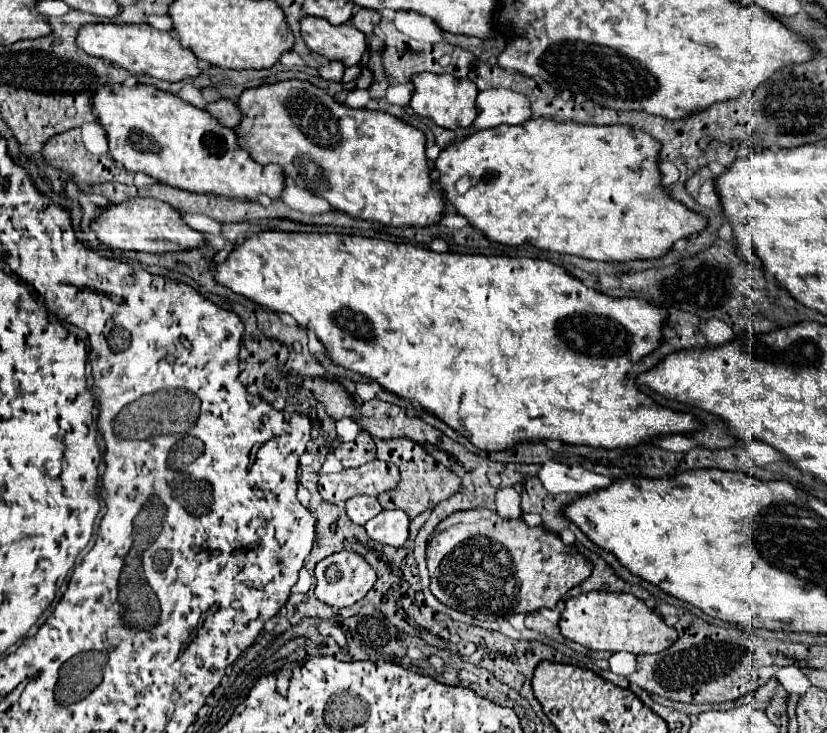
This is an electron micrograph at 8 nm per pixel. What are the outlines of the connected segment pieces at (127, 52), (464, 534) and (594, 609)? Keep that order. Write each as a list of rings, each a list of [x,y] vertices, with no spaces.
[[[99,23],[99,25],[85,25],[79,31],[77,45],[95,57],[101,57],[105,61],[111,61],[123,69],[127,69],[131,75],[149,75],[163,81],[183,81],[183,79],[195,79],[201,75],[199,59],[195,53],[179,43],[179,39],[171,37],[171,33],[157,31],[149,25],[113,25],[113,23]]]
[[[485,507],[451,513],[437,525],[427,547],[427,567],[431,575],[431,593],[441,603],[469,613],[479,621],[495,621],[515,613],[533,613],[541,607],[555,609],[557,601],[571,587],[581,585],[593,571],[593,563],[575,547],[569,549],[559,535],[543,527],[529,527],[523,519],[503,519]]]
[[[589,591],[569,597],[559,621],[561,633],[595,651],[627,651],[635,655],[659,653],[677,641],[677,631],[651,611],[639,597],[631,593],[609,593],[609,591]]]

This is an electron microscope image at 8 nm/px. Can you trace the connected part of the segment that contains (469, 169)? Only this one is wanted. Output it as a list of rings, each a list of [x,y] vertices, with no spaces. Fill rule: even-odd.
[[[533,117],[533,121],[527,121],[523,125],[499,125],[499,127],[493,127],[493,129],[477,131],[477,133],[465,137],[463,141],[457,141],[457,143],[445,147],[443,153],[439,155],[437,163],[435,163],[435,169],[439,173],[439,185],[445,193],[445,199],[457,209],[457,213],[467,217],[473,227],[483,231],[489,241],[503,243],[503,245],[529,243],[529,245],[535,245],[539,249],[569,253],[569,255],[595,259],[595,261],[631,261],[631,259],[653,259],[653,257],[657,259],[657,257],[663,257],[673,247],[675,241],[691,237],[695,233],[701,233],[707,227],[707,217],[705,215],[687,209],[681,201],[675,201],[671,195],[665,193],[665,187],[661,185],[661,171],[659,171],[659,149],[661,149],[661,143],[657,139],[653,139],[651,135],[647,135],[639,129],[633,129],[629,125],[555,123],[555,121],[549,121],[549,119]],[[461,177],[467,177],[473,185],[463,195],[457,193],[457,189],[455,189],[455,183]]]

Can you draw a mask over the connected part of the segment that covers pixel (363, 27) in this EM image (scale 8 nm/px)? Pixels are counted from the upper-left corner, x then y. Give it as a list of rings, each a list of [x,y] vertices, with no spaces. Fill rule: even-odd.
[[[357,9],[355,17],[351,19],[351,23],[361,31],[365,33],[367,37],[373,35],[373,29],[375,25],[381,21],[381,13],[379,11],[371,11],[371,9]]]

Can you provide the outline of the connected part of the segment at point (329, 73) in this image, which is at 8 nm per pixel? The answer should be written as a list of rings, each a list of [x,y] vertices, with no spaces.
[[[331,61],[331,63],[325,63],[325,65],[319,69],[319,77],[323,77],[325,81],[341,81],[343,71],[345,71],[343,63]]]

